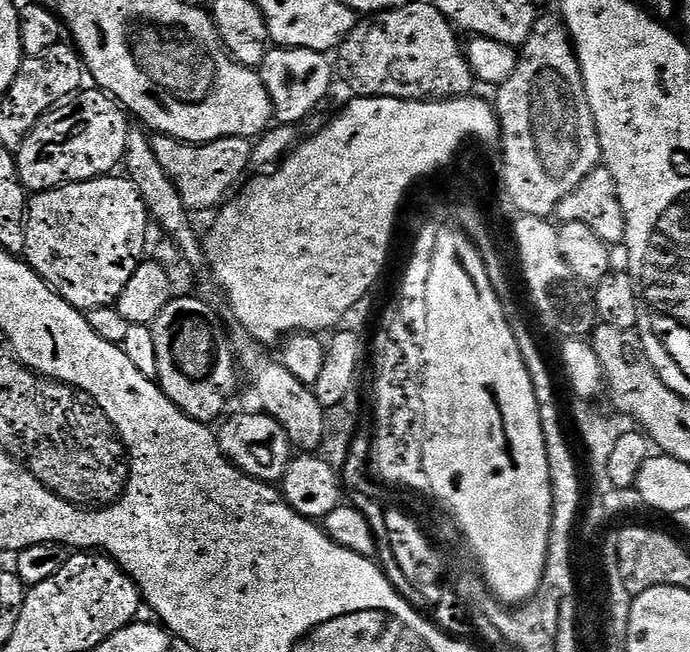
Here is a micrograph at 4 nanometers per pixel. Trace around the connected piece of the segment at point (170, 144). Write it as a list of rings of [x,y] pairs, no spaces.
[[[156,134],[151,137],[151,142],[158,166],[166,170],[185,208],[193,213],[215,209],[237,187],[236,179],[253,163],[253,141],[242,136],[227,136],[209,144],[186,144],[173,136]]]

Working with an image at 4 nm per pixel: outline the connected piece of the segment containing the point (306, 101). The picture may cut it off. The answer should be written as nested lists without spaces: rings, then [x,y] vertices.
[[[279,46],[269,47],[264,60],[259,66],[260,77],[266,86],[266,94],[272,103],[272,110],[275,119],[281,125],[299,125],[299,120],[304,120],[320,103],[328,100],[328,91],[334,79],[332,64],[328,61],[329,57],[322,52],[314,50],[302,50],[301,48],[281,48]]]

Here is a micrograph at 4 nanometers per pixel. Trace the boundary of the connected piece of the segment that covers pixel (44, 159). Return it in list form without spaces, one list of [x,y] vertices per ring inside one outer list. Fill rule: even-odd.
[[[95,86],[88,87],[45,112],[15,149],[16,169],[25,192],[48,192],[62,184],[97,180],[121,167],[128,152],[129,113],[107,92]]]

